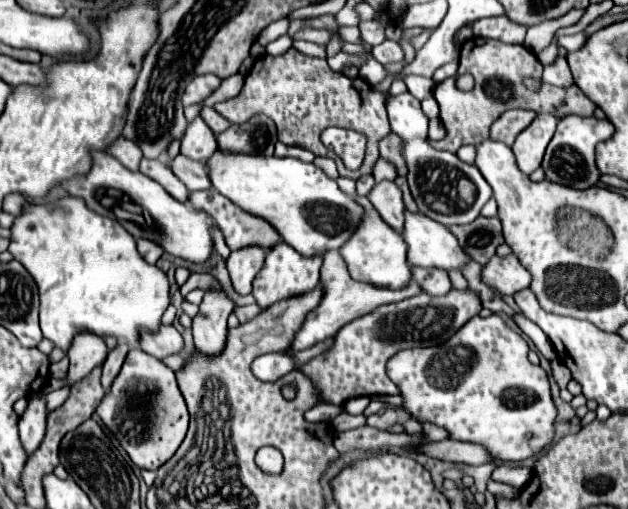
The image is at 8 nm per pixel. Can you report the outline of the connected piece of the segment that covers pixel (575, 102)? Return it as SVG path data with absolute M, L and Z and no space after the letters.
M470 38L460 48L460 68L458 74L470 72L474 76L474 88L470 92L462 92L456 88L454 78L446 78L436 84L434 98L440 104L440 120L446 128L446 138L440 142L430 142L436 150L458 152L464 144L478 144L482 138L488 138L490 126L498 120L506 110L512 108L528 108L534 112L554 112L554 114L578 114L578 116L594 116L596 104L578 88L556 88L544 84L540 92L530 92L524 88L524 76L542 76L542 64L526 46L510 46L490 38Z

